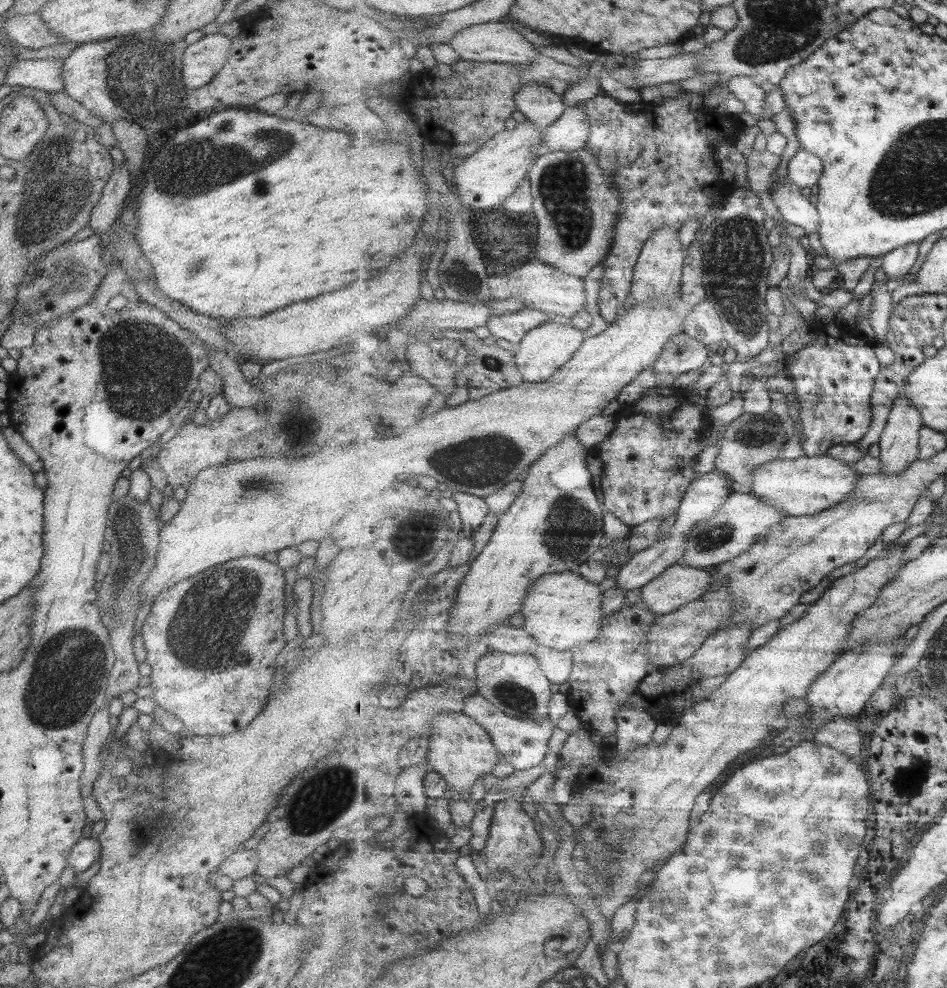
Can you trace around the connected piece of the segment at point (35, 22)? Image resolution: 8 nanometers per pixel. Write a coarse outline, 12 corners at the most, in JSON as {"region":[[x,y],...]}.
{"region":[[39,13],[11,14],[7,36],[24,48],[61,42]]}

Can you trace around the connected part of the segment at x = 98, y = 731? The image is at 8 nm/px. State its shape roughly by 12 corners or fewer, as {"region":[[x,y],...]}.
{"region":[[110,700],[96,711],[83,744],[82,796],[93,794],[100,748],[112,730]]}

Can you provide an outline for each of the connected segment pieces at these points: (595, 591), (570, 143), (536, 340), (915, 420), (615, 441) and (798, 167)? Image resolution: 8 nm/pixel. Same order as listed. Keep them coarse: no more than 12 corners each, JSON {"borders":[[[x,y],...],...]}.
{"borders":[[[577,570],[542,577],[524,629],[572,651],[603,634],[605,594]],[[578,107],[547,128],[552,152],[576,152],[593,125]],[[571,320],[531,330],[515,352],[528,382],[546,382],[587,339]],[[901,393],[879,458],[882,473],[903,473],[920,458],[921,408]],[[646,389],[599,446],[607,511],[676,514],[712,407]],[[808,150],[789,164],[789,178],[802,188],[819,184],[824,159]]]}

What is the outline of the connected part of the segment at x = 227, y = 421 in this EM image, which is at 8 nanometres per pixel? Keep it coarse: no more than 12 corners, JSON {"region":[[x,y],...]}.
{"region":[[249,407],[187,423],[159,453],[168,487],[188,488],[199,470],[234,462],[229,448],[260,432]]}

